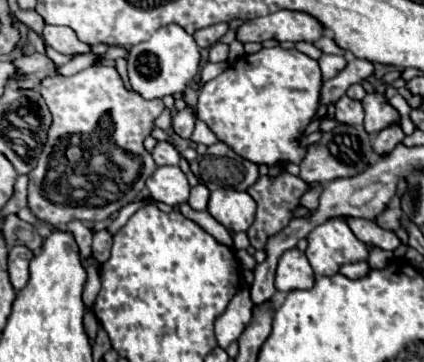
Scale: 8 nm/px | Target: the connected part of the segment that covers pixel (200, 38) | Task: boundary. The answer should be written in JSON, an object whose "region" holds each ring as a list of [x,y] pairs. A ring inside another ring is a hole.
{"region":[[[215,23],[211,27],[205,27],[205,29],[199,29],[193,33],[195,41],[199,47],[211,47],[215,45],[225,33],[229,31],[229,23]]]}

